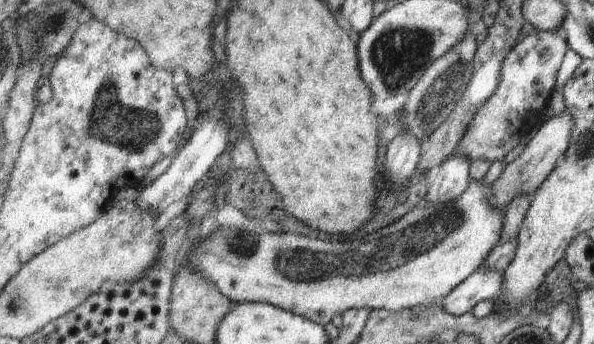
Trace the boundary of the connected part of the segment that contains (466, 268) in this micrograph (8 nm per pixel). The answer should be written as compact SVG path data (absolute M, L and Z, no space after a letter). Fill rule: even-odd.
M471 180L468 190L452 204L428 205L421 204L414 208L411 212L404 215L404 218L398 222L392 223L379 231L368 234L354 240L354 236L346 241L325 241L318 238L306 238L306 236L296 236L296 234L272 234L259 232L249 234L248 232L234 228L222 228L218 234L214 234L212 238L199 242L199 246L193 254L191 260L191 267L194 271L204 273L216 286L230 299L236 301L238 304L243 302L263 302L270 303L274 306L279 306L291 313L303 316L310 319L312 322L318 323L320 326L326 326L328 322L332 322L334 316L344 314L346 311L352 309L386 309L389 311L401 311L404 309L411 309L415 306L431 306L440 303L441 299L446 298L450 292L461 285L468 277L471 277L478 269L480 269L486 257L492 253L492 250L500 244L501 236L504 234L505 226L505 212L501 208L494 207L489 200L493 197L493 184L482 184L481 180Z

